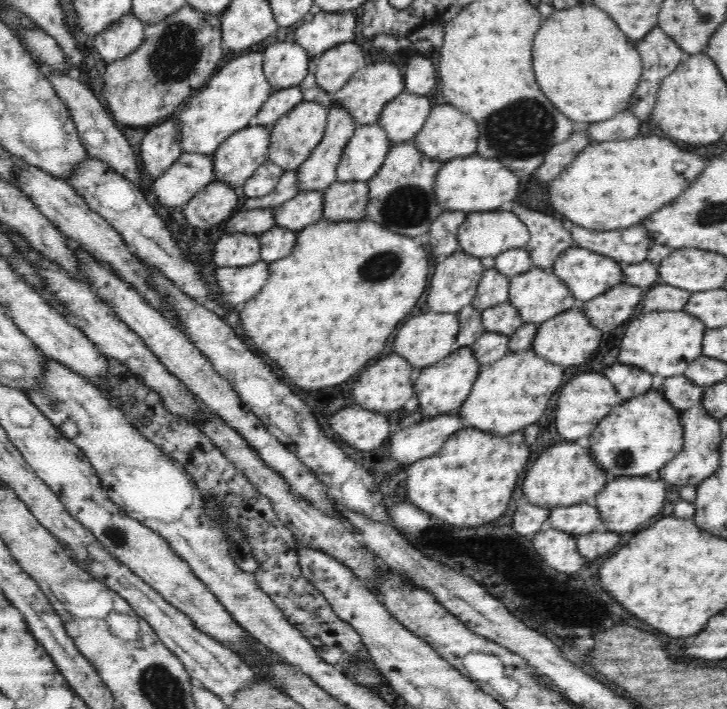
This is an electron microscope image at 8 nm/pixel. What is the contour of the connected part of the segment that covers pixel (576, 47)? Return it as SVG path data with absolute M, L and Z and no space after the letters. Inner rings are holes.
M594 4L556 10L542 24L534 40L532 56L536 80L542 92L554 102L554 106L575 124L602 122L628 108L628 100L636 90L643 70L640 68L640 56L636 50L635 43L618 28L612 17Z

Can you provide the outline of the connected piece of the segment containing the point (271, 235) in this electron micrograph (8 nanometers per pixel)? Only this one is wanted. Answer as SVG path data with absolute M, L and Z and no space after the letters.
M275 225L259 235L259 239L261 260L270 264L291 254L296 245L297 232Z

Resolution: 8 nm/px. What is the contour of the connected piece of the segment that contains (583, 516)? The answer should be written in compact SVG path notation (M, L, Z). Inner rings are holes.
M578 503L577 505L556 507L550 511L546 526L580 536L588 532L604 532L606 526L600 520L594 504Z

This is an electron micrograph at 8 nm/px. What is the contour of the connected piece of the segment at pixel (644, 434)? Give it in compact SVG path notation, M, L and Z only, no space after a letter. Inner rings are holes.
M650 389L638 398L618 402L616 408L604 417L590 436L591 457L606 474L606 482L620 476L644 476L659 472L683 447L683 429L680 412L662 393Z

